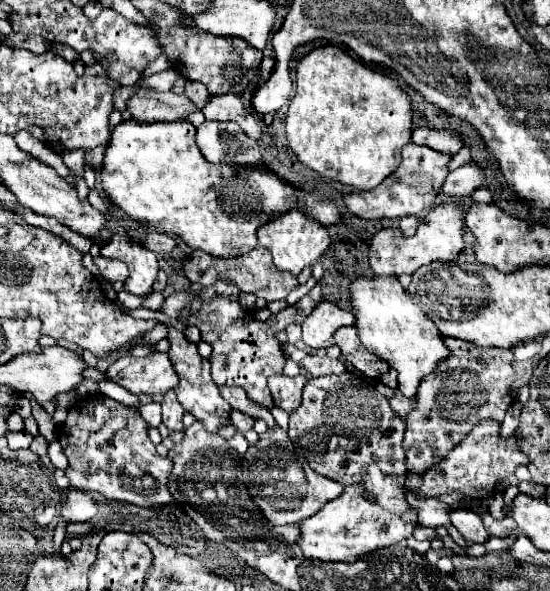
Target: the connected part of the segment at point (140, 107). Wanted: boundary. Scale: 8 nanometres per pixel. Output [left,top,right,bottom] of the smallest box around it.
[127,87,197,123]

